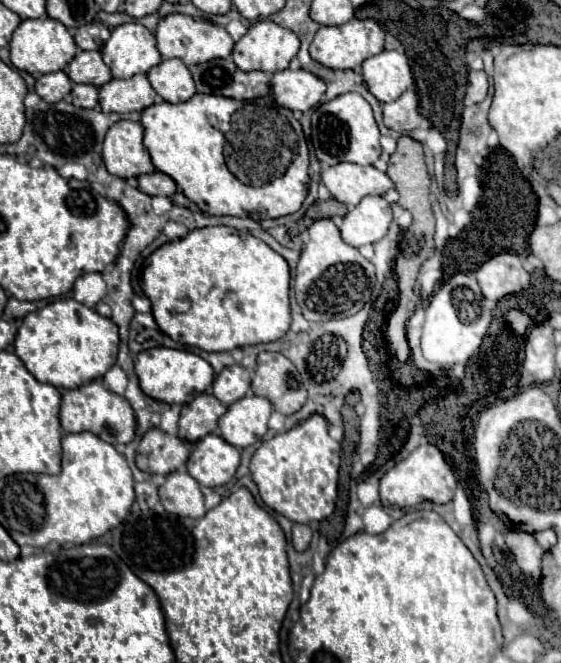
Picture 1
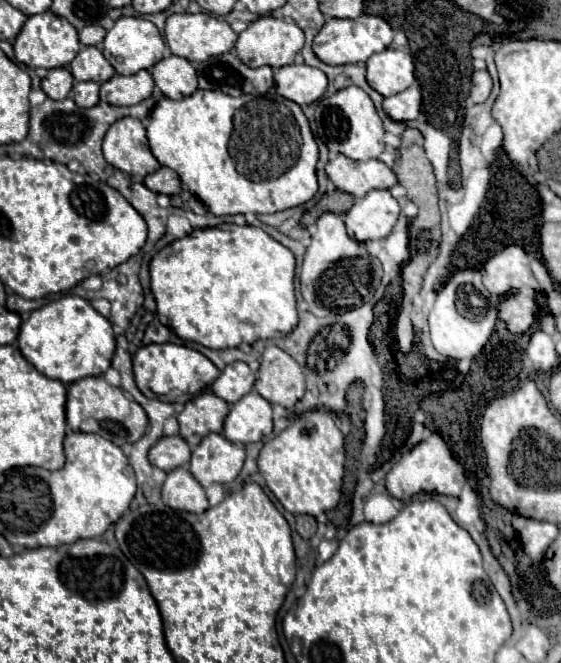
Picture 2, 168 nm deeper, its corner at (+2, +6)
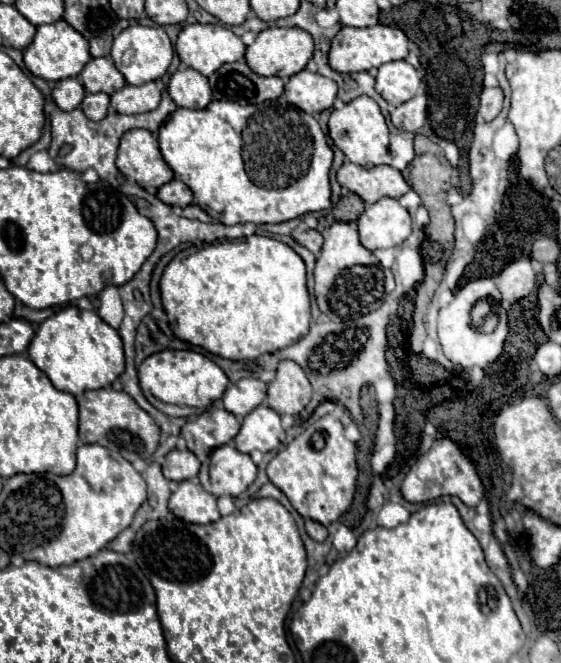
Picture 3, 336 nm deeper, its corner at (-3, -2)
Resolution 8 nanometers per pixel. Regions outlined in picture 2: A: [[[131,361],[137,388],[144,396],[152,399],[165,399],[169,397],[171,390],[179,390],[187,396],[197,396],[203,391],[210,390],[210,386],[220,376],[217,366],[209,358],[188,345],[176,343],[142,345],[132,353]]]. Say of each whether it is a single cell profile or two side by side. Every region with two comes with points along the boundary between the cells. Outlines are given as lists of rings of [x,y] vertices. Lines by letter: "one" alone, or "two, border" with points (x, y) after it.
A: one

